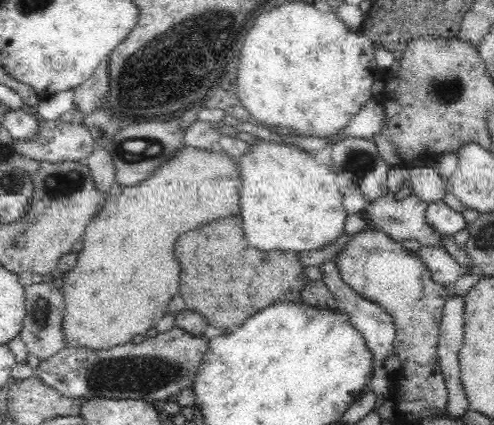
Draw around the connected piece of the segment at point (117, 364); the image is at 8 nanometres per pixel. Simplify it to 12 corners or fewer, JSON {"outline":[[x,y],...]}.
{"outline":[[173,327],[65,346],[36,374],[61,395],[147,403],[191,386],[208,340]]}

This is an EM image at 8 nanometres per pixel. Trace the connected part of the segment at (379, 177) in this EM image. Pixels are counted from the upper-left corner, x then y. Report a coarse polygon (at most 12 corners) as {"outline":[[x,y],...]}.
{"outline":[[375,141],[332,144],[337,173],[368,204],[386,196],[390,165]]}

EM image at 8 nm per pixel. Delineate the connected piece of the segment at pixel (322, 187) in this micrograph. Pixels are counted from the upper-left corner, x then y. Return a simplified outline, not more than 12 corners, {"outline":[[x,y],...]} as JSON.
{"outline":[[262,139],[239,159],[248,244],[310,252],[348,214],[337,174]]}

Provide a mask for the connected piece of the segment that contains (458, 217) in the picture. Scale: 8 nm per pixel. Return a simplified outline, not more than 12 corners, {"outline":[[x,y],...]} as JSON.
{"outline":[[443,200],[427,204],[425,222],[442,235],[466,231],[468,223]]}

